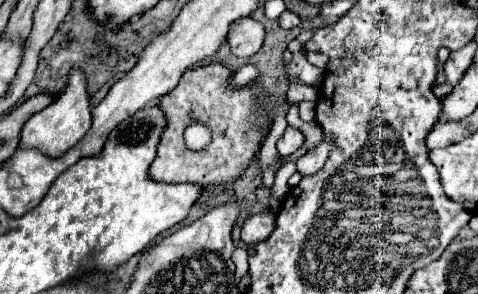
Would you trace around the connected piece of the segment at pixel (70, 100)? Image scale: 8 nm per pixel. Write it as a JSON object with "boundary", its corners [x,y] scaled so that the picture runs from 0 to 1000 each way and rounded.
{"boundary":[[[151,238],[142,265],[142,293],[121,320],[121,333],[50,422],[42,503],[79,503],[92,531],[121,537],[176,469],[176,456],[188,442],[188,422],[192,422],[192,395],[188,395],[188,347],[180,320],[180,265],[167,238]]]}

